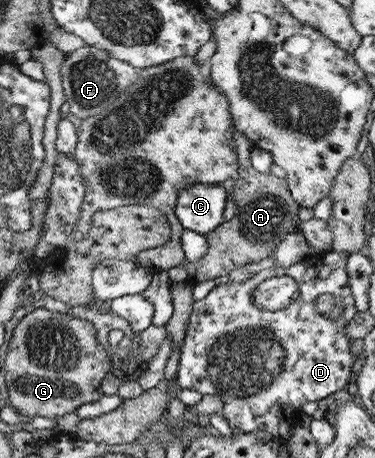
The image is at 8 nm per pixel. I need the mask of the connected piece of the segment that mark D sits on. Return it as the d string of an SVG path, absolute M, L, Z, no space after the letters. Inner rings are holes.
M327 251L301 260L289 268L275 266L255 273L250 279L240 283L227 281L211 289L201 300L196 300L188 320L188 330L180 350L179 366L176 381L183 388L197 390L205 395L217 395L224 401L221 415L229 422L234 431L251 433L259 430L279 435L283 440L289 438L294 430L294 422L298 419L301 406L305 402L319 402L329 398L329 394L337 393L347 386L347 380L353 372L355 356L351 352L351 340L345 334L346 326L358 311L348 283L346 252ZM287 275L293 277L300 286L300 296L287 308L269 312L258 308L252 302L254 290L271 277ZM319 294L335 294L345 298L345 314L331 322L319 316L313 308L313 300Z

